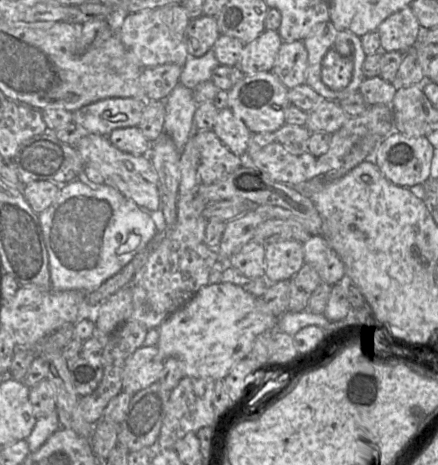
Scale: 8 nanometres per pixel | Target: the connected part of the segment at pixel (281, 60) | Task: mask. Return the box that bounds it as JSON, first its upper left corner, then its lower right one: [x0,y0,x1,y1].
[271,40,308,89]

